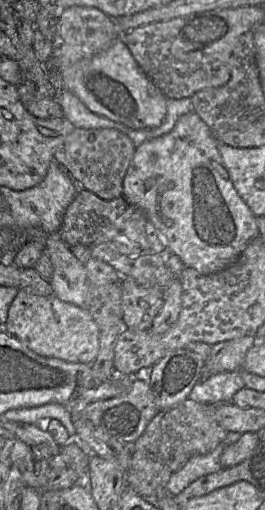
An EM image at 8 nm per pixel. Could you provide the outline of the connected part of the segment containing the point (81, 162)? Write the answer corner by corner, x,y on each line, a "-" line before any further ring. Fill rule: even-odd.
74,128
54,153
56,160
83,188
104,200
123,195
123,182
137,147
124,133
103,128
88,130

